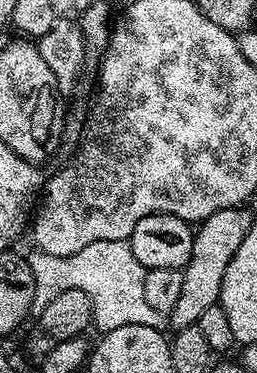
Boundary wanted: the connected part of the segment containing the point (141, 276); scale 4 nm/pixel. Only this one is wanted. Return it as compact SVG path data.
M93 241L93 245L85 245L81 253L73 253L69 257L53 257L44 251L36 250L35 256L30 256L31 272L35 278L35 296L33 297L32 312L38 313L42 307L49 305L57 293L65 293L65 289L81 289L91 302L91 322L100 332L106 333L113 329L121 329L121 325L149 325L162 328L164 316L152 309L145 298L145 269L137 257L133 257L133 249L127 241Z

